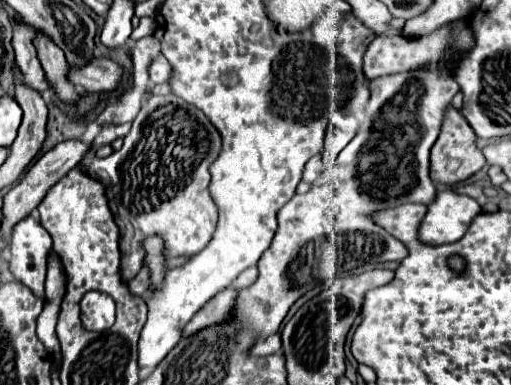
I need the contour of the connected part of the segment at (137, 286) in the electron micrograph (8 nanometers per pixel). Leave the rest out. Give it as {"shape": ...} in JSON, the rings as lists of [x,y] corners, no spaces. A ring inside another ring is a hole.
{"shape":[[[143,265],[141,271],[139,271],[139,275],[133,277],[131,283],[129,283],[129,291],[131,291],[131,293],[135,293],[135,295],[143,295],[143,293],[149,289],[147,279],[151,279],[151,275],[147,275],[147,273],[149,273],[149,271],[147,271],[147,267]]]}

